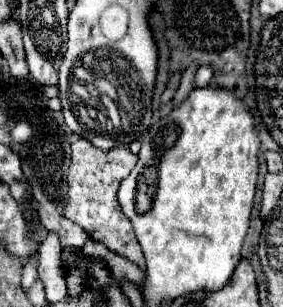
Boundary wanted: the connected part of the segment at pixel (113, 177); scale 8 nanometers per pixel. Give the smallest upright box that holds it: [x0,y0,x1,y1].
[63,138,145,270]

